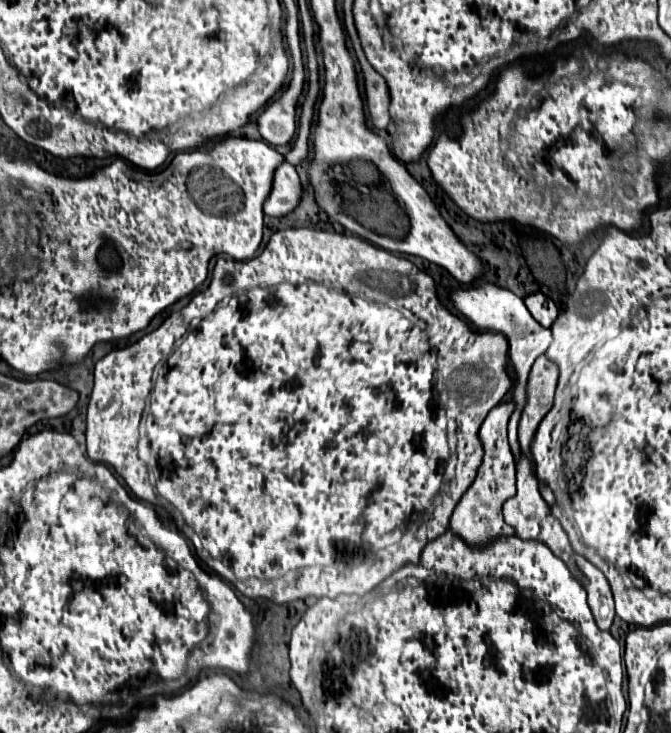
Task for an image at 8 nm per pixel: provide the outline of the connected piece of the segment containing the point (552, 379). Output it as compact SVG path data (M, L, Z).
M541 354L535 360L531 374L529 374L529 404L525 406L525 412L521 414L519 444L521 444L523 454L531 460L533 460L531 442L533 442L533 436L535 436L539 422L553 406L557 376L559 376L557 364L551 362L545 354Z

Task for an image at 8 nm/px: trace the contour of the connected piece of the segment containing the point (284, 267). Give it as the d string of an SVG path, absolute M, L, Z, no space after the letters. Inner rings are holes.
M289 228L289 230L281 230L281 232L277 232L277 234L275 234L275 236L271 236L271 240L269 240L269 244L267 244L267 246L265 246L265 250L263 250L263 252L261 252L261 254L259 254L259 256L255 256L255 258L251 258L251 260L243 260L243 262L239 262L239 260L233 260L233 258L229 258L229 256L221 256L221 258L219 258L219 260L217 260L217 264L215 264L215 268L213 268L213 274L211 274L211 282L209 282L209 286L207 286L207 288L205 288L205 290L203 290L203 292L198 292L198 293L196 293L196 294L195 294L195 295L194 295L194 296L193 296L193 297L192 297L192 299L191 299L191 300L190 300L190 302L189 302L189 303L188 303L188 305L186 305L186 306L185 306L185 308L182 308L182 309L181 309L181 310L179 310L179 311L176 311L176 312L173 312L173 313L172 313L172 314L171 314L171 316L169 316L169 318L167 318L167 319L166 319L166 320L165 320L165 321L164 321L164 322L163 322L163 324L161 324L161 326L159 326L159 328L157 328L157 330L153 330L153 332L149 332L149 334L145 334L145 336L143 336L143 338L139 338L139 340L137 340L137 342L133 342L133 344L129 344L129 346L125 346L125 348L119 348L119 350L113 350L113 352L109 352L109 354L107 354L107 356L105 356L105 358L101 358L101 360L99 360L99 362L97 362L97 364L95 364L95 386L93 386L93 392L91 392L91 400L89 400L89 408L87 408L87 456L89 456L89 458L91 458L91 460L93 460L93 462L101 462L101 464L109 464L109 466L113 466L113 468L115 468L115 472L117 472L117 474L119 474L119 476L121 476L121 478L123 478L123 480L125 480L125 482L127 482L127 486L129 486L129 488L131 488L131 492L133 492L133 494L135 494L135 496L137 496L137 498L139 498L139 500L145 500L145 502L149 502L149 504L155 504L155 506L163 506L163 508L167 508L167 512L169 512L169 506L171 506L171 508L177 508L177 510L179 510L179 514L181 514L181 518L183 518L183 520L185 520L185 524L187 524L187 526L189 526L189 528L191 528L191 530L193 530L193 532L195 532L195 534L197 534L197 536L199 536L199 538L201 538L201 544L205 544L205 552L209 552L209 556L205 556L205 560L203 560L203 562L205 562L205 564L207 564L207 566L209 566L209 568L211 568L211 570L213 570L213 572L215 572L215 574L217 574L217 576L221 576L221 578L223 578L223 580L227 580L227 582L229 582L229 584L233 584L233 586L235 586L235 588L237 588L237 590L239 590L239 592L241 592L241 594L243 594L243 596L247 596L247 598L267 598L267 600L271 600L271 602L275 602L275 604L289 604L289 602L295 602L295 600L305 600L305 598L311 598L311 596L313 596L313 598L336 598L336 599L334 599L334 600L339 600L339 598L340 598L340 596L339 596L339 594L357 594L357 596L363 596L363 594L367 594L367 592L371 592L371 590L373 590L373 588L375 588L375 586L377 586L377 584L379 584L379 582L383 582L383 580L385 580L385 578L387 578L387 576L391 576L391 574L393 574L393 572L395 572L395 570L399 570L399 568L403 568L403 566L405 566L405 564L417 564L417 562L419 562L419 556L421 556L421 552L423 552L423 548L425 548L425 546L427 546L427 544L429 544L429 542L431 542L431 540L435 540L435 538L437 538L437 536L441 536L441 534L445 534L445 532L447 532L447 530L449 530L449 518L451 518L451 514L453 514L453 508L455 508L455 506L457 506L457 502L459 502L459 498L461 498L461 496L459 496L459 494L461 494L461 492L465 492L465 490L467 490L467 488L469 488L469 486L471 486L471 482L473 482L473 480L475 480L475 474L477 474L477 468L479 468L479 464L481 464L481 460L483 460L483 448L481 448L481 442L479 442L479 436L477 436L477 432L479 432L479 426L481 426L481 422L483 422L483 420L485 420L485 416L487 416L487 414L489 414L489 410L491 410L491 408L495 408L495 406L497 406L497 404L499 404L499 402L501 402L501 400L503 400L503 396L505 396L505 394L507 394L507 392L509 392L509 390L511 390L511 386L513 386L513 380L511 380L511 376L509 376L509 374L507 374L507 340L505 340L505 336L501 336L501 334L499 334L499 332L477 332L477 330L473 330L473 352L469 352L469 328L471 328L471 326L469 326L469 324L467 324L467 322L465 322L465 320L461 320L461 318L459 318L459 316L455 316L455 314L453 314L453 312L451 312L451 310L449 310L449 308L445 308L445 306L441 306L441 304L439 304L439 302L437 302L437 286L435 286L435 280L433 280L433 278L431 278L431 276L429 276L429 274L425 274L425 272L421 272L421 270L419 270L419 268L417 268L417 266L415 266L415 264L413 264L413 262L409 262L409 260L407 260L407 258L401 258L401 256L395 256L395 254L391 254L391 252L387 252L387 250L383 250L383 248L379 248L379 246L373 246L373 244L371 244L371 242L367 242L367 240L363 240L363 238L359 238L359 236L353 236L353 234L335 234L335 232L325 232L325 230L309 230L309 228ZM377 280L407 280L407 282L409 282L409 284L407 284L407 288L405 288L405 294L403 294L403 298L397 298L397 296L387 296L387 294L383 294L383 292L381 292L381 288L377 288ZM225 288L245 288L245 292L225 292ZM193 319L201 319L201 322L199 322L199 326L198 326L198 327L197 327L197 326L193 326L193 323L192 323L192 321L193 321ZM184 336L185 336L185 338L184 338L184 340L182 340L182 342L180 342L180 345L179 345L179 348L177 348L177 349L175 349L175 348L174 348L174 347L175 347L175 343L176 343L176 342L177 342L177 341L179 341L179 340L180 340L180 339L181 339L181 338L182 338L182 337L184 337ZM471 382L473 382L473 392L479 392L479 394L481 394L481 392L483 392L483 394L487 394L487 398L485 398L485 396L483 396L483 398L479 398L479 396L475 396L475 394L471 394L471 396L469 396L469 392L467 392L467 386L471 386ZM435 384L437 384L437 386L441 386L441 400L443 400L443 404L445 404L445 406L447 406L447 408L445 408L445 410L443 410L443 408L441 408L441 404L439 404L439 400L437 400L437 398L435 398ZM457 390L459 390L459 392L461 392L461 394L459 394L459 408L461 408L461 404L465 404L465 400L469 400L469 402L471 402L471 404L469 404L469 406L467 406L467 410L469 410L469 414L467 414L467 418L463 418L463 414L461 414L461 412L457 412L457 406L455 406L455 400L457 400ZM149 392L150 392L150 396L151 396L151 413L150 413L150 408L149 408L149 414L143 414L143 418L144 418L144 419L145 419L145 420L144 420L144 421L145 421L145 424L146 424L146 430L147 430L147 436L149 436L149 437L148 437L148 438L149 438L149 442L150 442L150 452L151 452L151 458L150 458L150 460L149 460L149 461L148 461L148 472L149 472L149 474L150 474L150 479L151 479L151 482L154 482L154 484L152 484L152 485L153 485L153 486L154 486L154 487L153 487L153 486L151 486L151 482L150 482L150 480L149 480L149 476L147 476L147 466L145 466L145 464L143 464L143 462L141 462L141 460L139 460L139 456L137 456L137 428L139 428L139 420L141 420L141 412L143 412L143 406L145 406L145 403L146 403L146 400L147 400L147 399L148 399L148 397L147 397L147 396L149 396ZM471 406L475 406L475 408L477 408L477 412L473 412L473 410L471 410ZM429 408L437 408L437 432L445 432L445 448L449 448L449 450L451 450L451 449L450 449L450 447L449 447L449 445L448 445L448 431L447 431L447 416L445 416L445 412L449 412L449 420L453 420L453 422L455 422L455 424L459 424L459 426L461 426L461 428L459 428L459 434L457 434L457 445L456 445L456 453L452 453L452 451L451 451L451 458L449 458L449 460L445 460L445 456L437 456L437 452L433 452L433 440L429 440L429 436L425 436L425 428L429 428L429 420L433 420L433 412L429 412ZM155 465L157 465L157 466L158 466L158 467L159 467L159 469L160 469L160 475L159 475L159 477L158 477L158 478L157 478L157 479L156 479L156 478L155 478L155 476L154 476L154 467L155 467Z

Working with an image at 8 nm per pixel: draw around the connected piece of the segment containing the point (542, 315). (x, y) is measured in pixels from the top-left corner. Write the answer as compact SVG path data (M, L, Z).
M531 294L525 298L525 306L527 310L533 314L533 318L545 326L545 328L551 328L553 322L557 320L559 316L559 310L555 306L555 302L543 294Z

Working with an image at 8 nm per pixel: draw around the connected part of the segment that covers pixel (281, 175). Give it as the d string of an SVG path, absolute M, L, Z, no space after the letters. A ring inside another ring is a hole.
M287 162L281 164L273 180L273 192L269 194L269 200L265 202L265 214L275 218L291 214L299 206L301 194L303 194L303 186L295 166Z

